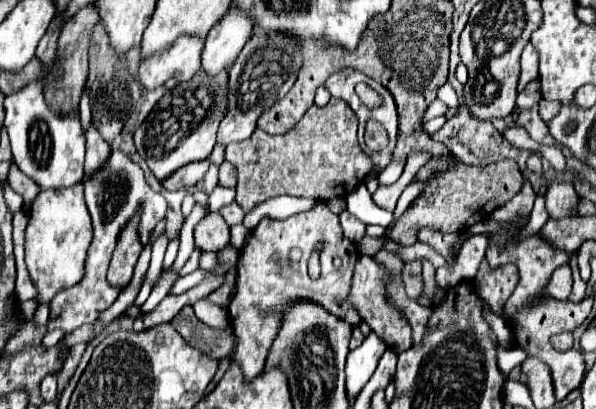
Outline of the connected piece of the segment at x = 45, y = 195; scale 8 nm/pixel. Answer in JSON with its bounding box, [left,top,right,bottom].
[26,184,92,304]

